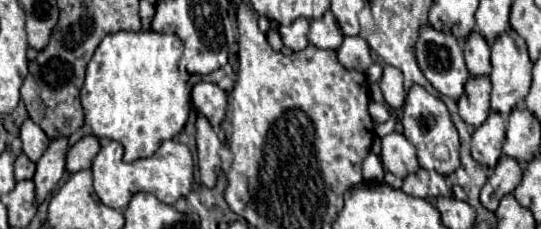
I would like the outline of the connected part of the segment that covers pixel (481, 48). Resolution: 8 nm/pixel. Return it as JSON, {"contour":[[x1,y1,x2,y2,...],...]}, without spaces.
{"contour":[[471,33,463,43,465,63,471,73,471,77,489,77,491,73,491,57,489,57,489,45,479,33]]}

